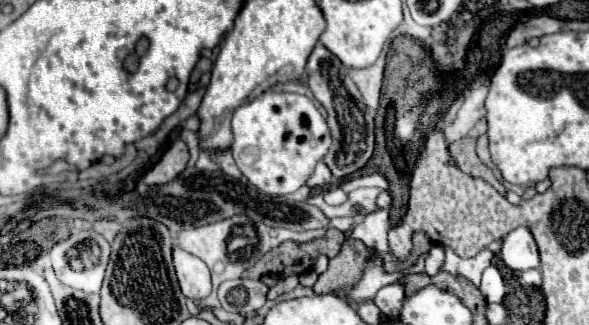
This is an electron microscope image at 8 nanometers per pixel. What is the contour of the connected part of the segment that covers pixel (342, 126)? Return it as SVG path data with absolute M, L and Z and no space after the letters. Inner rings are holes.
M317 44L307 60L307 86L311 88L315 100L325 108L329 132L331 132L331 146L329 154L325 154L323 162L329 166L335 178L345 178L357 170L361 170L373 154L375 146L375 132L373 132L373 118L375 114L365 114L365 104L353 80L347 76L347 68L341 64L337 56L333 56L323 44Z

